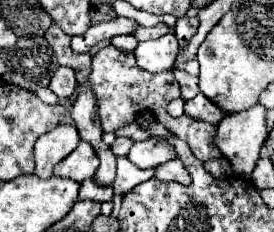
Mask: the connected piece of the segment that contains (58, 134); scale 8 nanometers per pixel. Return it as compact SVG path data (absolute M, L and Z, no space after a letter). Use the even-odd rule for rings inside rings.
M59 124L51 132L45 132L35 142L35 174L41 178L49 178L53 174L53 166L71 154L81 142L79 132L73 124Z

